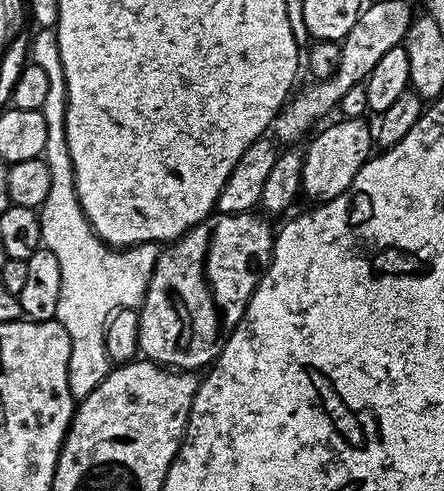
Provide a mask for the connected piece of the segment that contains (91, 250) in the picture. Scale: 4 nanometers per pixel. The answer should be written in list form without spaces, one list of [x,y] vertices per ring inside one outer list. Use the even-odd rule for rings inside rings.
[[[40,29],[32,41],[31,64],[46,71],[50,88],[46,103],[42,103],[41,115],[46,119],[46,147],[44,161],[50,167],[50,195],[38,212],[42,227],[43,248],[54,251],[58,267],[62,267],[62,287],[58,295],[58,311],[55,320],[66,327],[70,335],[70,391],[73,398],[87,395],[110,371],[106,351],[106,331],[113,313],[132,311],[144,300],[144,292],[150,283],[150,275],[156,266],[158,249],[155,244],[113,247],[96,234],[80,206],[76,194],[74,167],[70,159],[70,147],[66,141],[66,79],[62,67],[62,55],[58,51],[56,34],[52,29]]]

